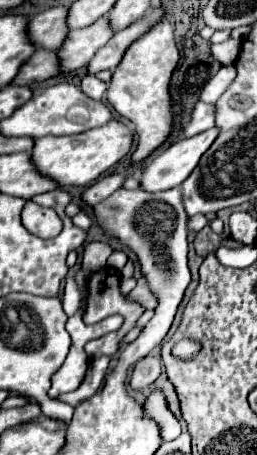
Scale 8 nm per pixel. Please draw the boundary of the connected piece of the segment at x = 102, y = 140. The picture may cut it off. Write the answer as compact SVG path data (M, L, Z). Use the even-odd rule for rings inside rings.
M111 119L107 125L89 129L79 135L41 137L35 141L31 155L33 155L33 163L35 163L37 171L55 179L61 187L67 187L67 185L85 187L85 185L97 181L103 171L107 171L109 167L119 163L131 151L131 147L133 147L133 131L125 123Z

